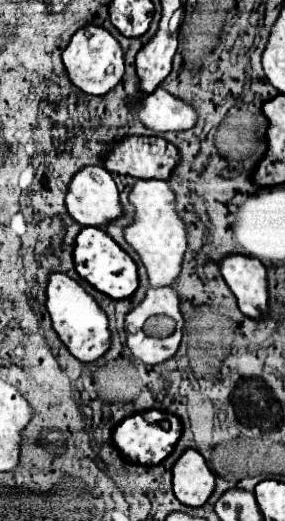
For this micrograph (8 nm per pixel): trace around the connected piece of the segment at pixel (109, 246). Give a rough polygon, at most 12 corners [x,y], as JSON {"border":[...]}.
{"border":[[81,228],[77,274],[119,300],[137,286],[137,266],[105,232]]}

